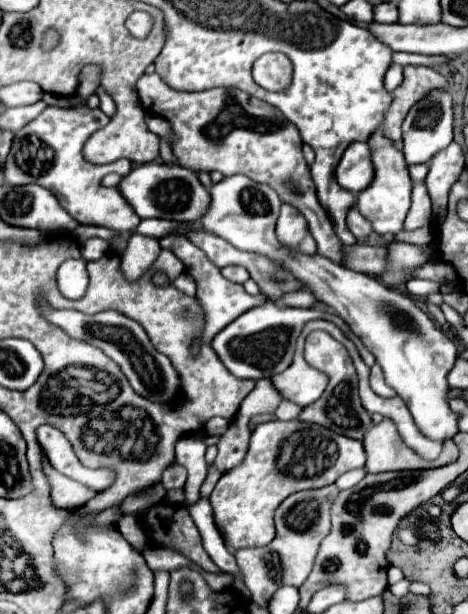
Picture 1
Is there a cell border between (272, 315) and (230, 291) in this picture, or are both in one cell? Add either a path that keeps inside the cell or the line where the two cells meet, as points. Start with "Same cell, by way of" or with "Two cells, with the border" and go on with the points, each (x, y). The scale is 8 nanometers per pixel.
Two cells, with the border (221, 332), (228, 324), (234, 322), (238, 316), (244, 314), (244, 312), (267, 303), (274, 303), (281, 307), (311, 308)

